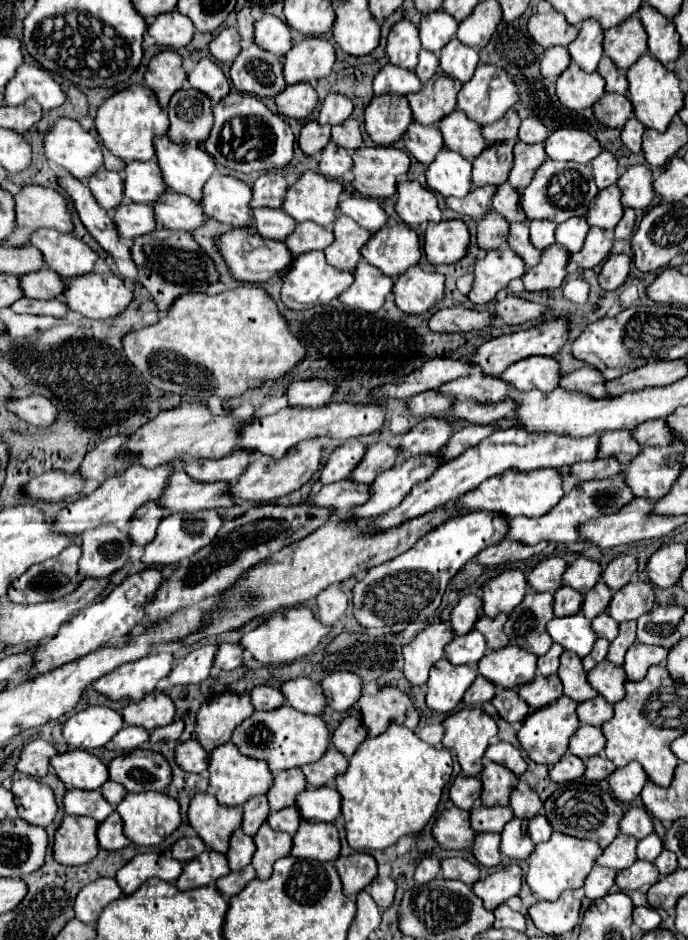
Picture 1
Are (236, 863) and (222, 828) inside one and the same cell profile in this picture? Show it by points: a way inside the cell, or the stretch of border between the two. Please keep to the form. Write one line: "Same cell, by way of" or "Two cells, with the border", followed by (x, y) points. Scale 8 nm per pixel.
Two cells, with the border (225, 854), (225, 852), (228, 850), (229, 840), (232, 836), (232, 833), (236, 829), (241, 828)

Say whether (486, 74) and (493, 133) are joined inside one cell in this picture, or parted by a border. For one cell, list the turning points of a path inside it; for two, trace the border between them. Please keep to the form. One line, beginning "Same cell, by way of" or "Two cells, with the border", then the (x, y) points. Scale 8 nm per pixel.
Two cells, with the border (481, 126), (488, 123), (494, 123), (494, 121), (501, 119), (511, 108), (515, 108)

